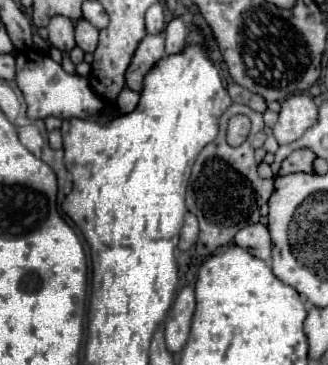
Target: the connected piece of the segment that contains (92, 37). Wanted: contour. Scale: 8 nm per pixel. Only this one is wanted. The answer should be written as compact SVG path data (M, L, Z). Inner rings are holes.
M81 19L77 25L75 25L75 41L77 45L85 51L85 53L93 53L95 47L97 47L97 41L99 41L99 31L95 25L91 25L89 21Z

